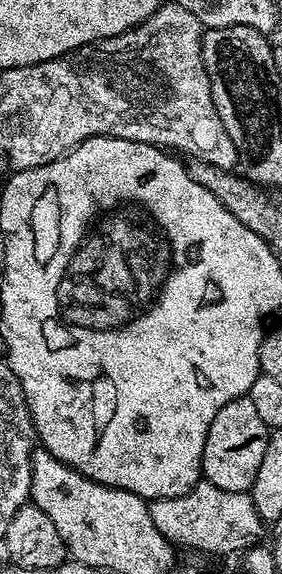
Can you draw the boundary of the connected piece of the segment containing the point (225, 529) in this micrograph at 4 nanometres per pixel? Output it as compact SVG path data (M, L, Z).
M201 481L187 495L150 500L149 517L153 517L157 533L165 536L171 544L184 543L207 555L243 553L263 539L265 528L265 522L257 513L248 492L229 493L206 481Z

